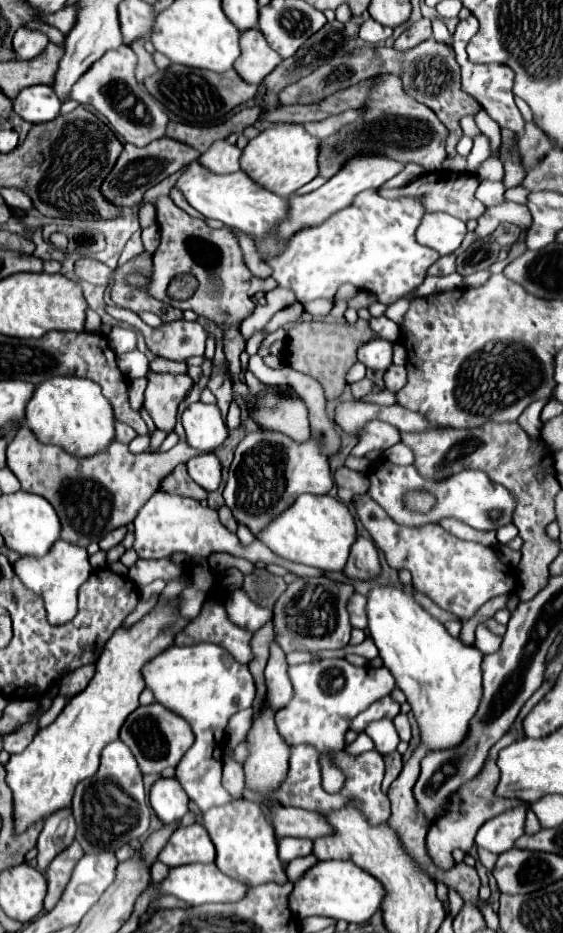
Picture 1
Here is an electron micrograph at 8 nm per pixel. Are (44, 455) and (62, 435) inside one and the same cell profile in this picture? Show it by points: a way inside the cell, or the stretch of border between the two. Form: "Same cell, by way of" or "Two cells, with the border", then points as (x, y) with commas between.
Two cells, with the border (23, 422), (31, 427), (31, 430), (43, 444), (60, 446), (69, 454), (78, 457), (97, 454), (97, 452), (105, 450), (114, 440)

